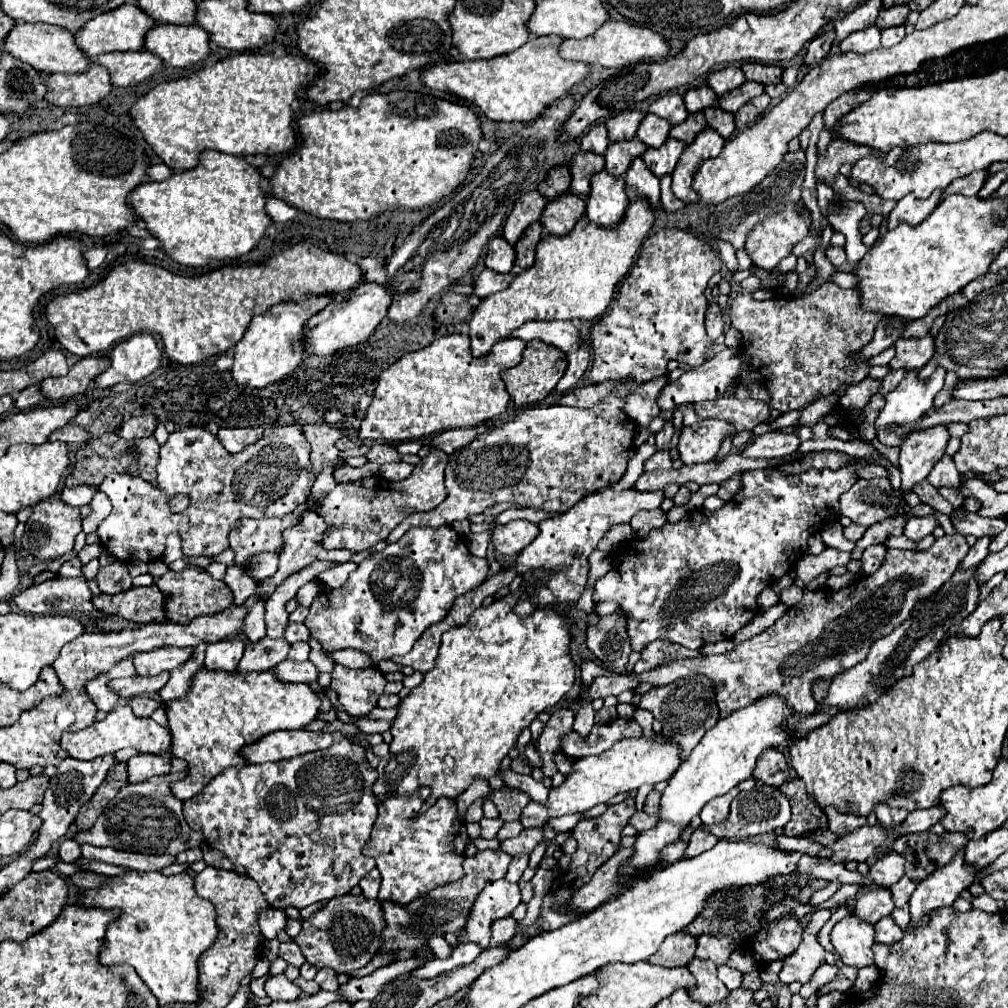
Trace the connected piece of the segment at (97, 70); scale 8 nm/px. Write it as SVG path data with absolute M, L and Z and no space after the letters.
M90 62L84 72L78 72L78 74L46 74L42 80L46 82L46 88L48 88L44 100L52 106L92 106L92 104L100 102L104 96L108 96L110 88L112 88L108 70L96 62Z

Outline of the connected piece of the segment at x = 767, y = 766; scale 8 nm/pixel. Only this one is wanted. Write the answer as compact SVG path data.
M776 748L762 752L762 758L758 758L758 768L754 770L754 778L780 788L788 780L788 764L784 754Z

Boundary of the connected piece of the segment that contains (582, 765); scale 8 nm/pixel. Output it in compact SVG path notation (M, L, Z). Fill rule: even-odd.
M640 736L640 738L618 740L612 748L608 748L598 756L576 758L572 764L572 772L564 778L564 782L560 786L550 788L548 802L546 804L538 804L534 800L528 802L528 806L520 814L520 822L524 828L542 828L552 818L586 812L592 806L600 802L608 802L618 794L638 790L642 784L658 784L662 780L670 780L670 776L680 766L678 754L680 750L676 744L666 744L660 738L652 742Z

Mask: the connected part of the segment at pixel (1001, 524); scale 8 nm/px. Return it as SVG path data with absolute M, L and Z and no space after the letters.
M962 508L954 510L950 516L954 528L958 534L962 536L996 536L1006 528L1006 520L1002 518L982 518L980 514L972 514L972 512L962 512Z

